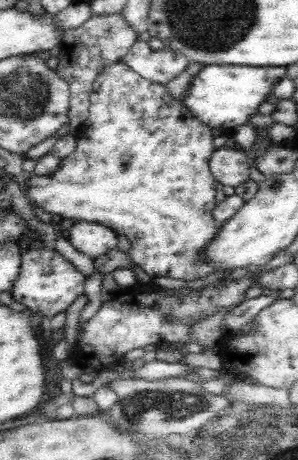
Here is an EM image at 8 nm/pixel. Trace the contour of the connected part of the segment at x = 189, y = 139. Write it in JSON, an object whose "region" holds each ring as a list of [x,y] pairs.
{"region":[[[121,62],[105,68],[92,84],[89,116],[76,138],[75,150],[69,156],[61,159],[59,168],[51,176],[32,175],[25,180],[26,188],[23,192],[31,208],[41,208],[51,214],[56,221],[69,219],[73,223],[79,221],[101,223],[101,225],[109,227],[119,234],[125,234],[133,244],[133,248],[128,250],[129,260],[151,278],[169,276],[169,278],[181,278],[181,280],[195,280],[195,278],[203,278],[203,276],[210,274],[212,265],[207,262],[207,255],[203,254],[203,250],[207,248],[209,242],[220,230],[219,225],[213,221],[213,215],[211,215],[213,208],[215,208],[216,194],[214,187],[216,180],[208,167],[209,158],[212,157],[214,151],[214,137],[211,134],[211,129],[199,121],[197,117],[193,117],[192,111],[187,109],[183,103],[173,98],[165,85],[142,78],[133,70],[130,70],[125,62]]]}

